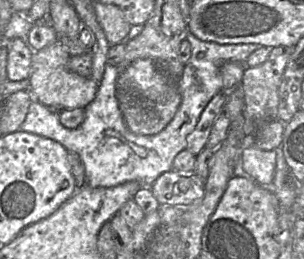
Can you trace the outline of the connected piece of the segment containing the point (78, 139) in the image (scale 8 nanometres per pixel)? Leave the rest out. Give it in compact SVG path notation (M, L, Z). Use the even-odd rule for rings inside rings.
M190 32L186 39L191 44L191 56L179 79L181 104L173 119L158 134L137 135L127 128L117 99L119 67L108 63L106 63L96 96L84 108L85 118L78 128L64 127L59 121L59 111L50 109L34 99L30 103L25 120L19 130L53 139L68 151L80 155L85 166L86 185L89 187L110 188L130 181L136 181L142 187L151 187L157 177L172 171L173 160L178 153L186 149L187 136L194 130L202 111L214 95L223 91L220 72L222 64L226 61L245 63L253 51L261 48L260 45L250 43L219 44L202 41ZM199 52L204 53L203 59L197 58ZM131 145L144 148L146 156L142 158L137 155Z

